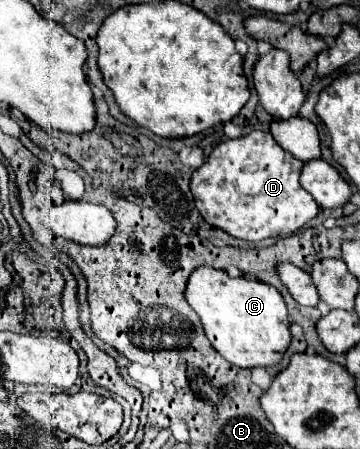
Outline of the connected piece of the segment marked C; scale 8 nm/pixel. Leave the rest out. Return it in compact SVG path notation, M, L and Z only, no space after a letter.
M199 266L187 280L185 300L199 314L211 346L239 368L273 366L281 360L291 342L285 302L271 284L241 276L231 278L223 270Z

